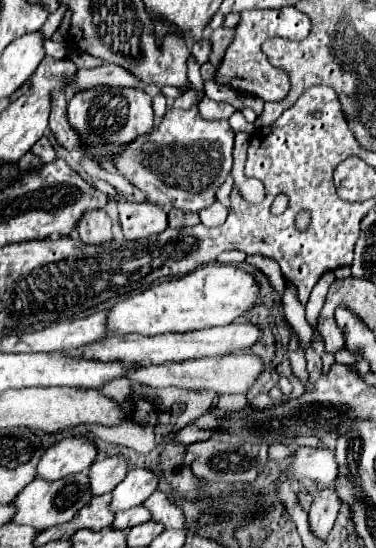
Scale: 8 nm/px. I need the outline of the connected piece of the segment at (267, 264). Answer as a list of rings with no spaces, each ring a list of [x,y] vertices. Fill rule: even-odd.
[[[256,254],[256,256],[248,256],[246,262],[254,264],[258,270],[262,270],[262,272],[270,278],[272,286],[274,286],[280,294],[284,292],[284,276],[282,276],[282,270],[280,270],[280,266],[278,266],[276,260],[272,260],[272,258],[268,258],[268,256],[262,256],[262,254]]]

